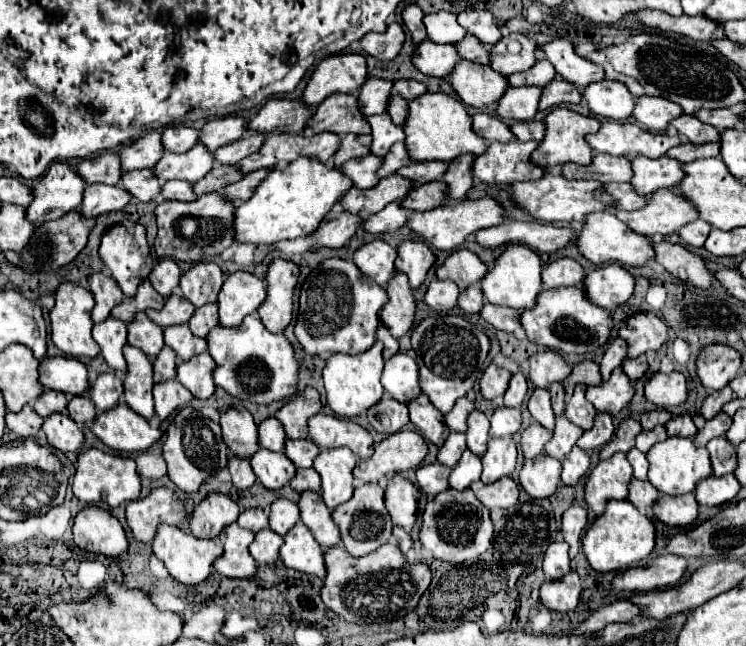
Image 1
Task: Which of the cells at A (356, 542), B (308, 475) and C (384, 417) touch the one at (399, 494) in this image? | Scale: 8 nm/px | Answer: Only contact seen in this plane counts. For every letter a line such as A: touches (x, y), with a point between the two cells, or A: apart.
A: touches (386, 509)
B: apart
C: apart

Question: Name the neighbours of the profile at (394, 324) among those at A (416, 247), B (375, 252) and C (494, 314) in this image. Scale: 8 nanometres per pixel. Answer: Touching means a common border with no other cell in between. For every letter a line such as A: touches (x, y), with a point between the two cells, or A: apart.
A: touches (406, 276)
B: touches (390, 279)
C: apart

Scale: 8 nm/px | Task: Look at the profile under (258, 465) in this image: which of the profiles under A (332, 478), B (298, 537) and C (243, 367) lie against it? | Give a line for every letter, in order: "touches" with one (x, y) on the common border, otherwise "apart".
A: apart
B: apart
C: apart

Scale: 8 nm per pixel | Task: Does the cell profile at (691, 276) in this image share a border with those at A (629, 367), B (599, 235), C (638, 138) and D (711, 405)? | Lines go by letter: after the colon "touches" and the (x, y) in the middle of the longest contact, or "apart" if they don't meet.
A: apart
B: touches (653, 250)
C: apart
D: apart

